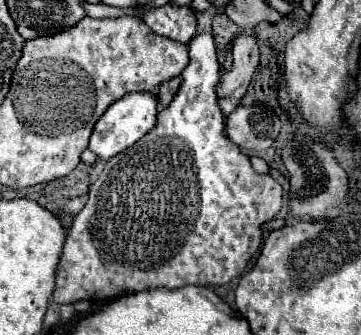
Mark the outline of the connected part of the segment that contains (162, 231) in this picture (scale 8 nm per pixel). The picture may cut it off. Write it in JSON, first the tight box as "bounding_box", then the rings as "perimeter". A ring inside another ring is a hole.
{"bounding_box":[52,32,282,304],"perimeter":[[[206,32],[206,34],[194,36],[194,40],[190,42],[188,48],[190,48],[190,64],[182,72],[182,84],[180,84],[174,100],[168,104],[168,108],[162,108],[158,112],[158,124],[154,124],[154,128],[142,140],[138,140],[138,144],[132,144],[126,152],[120,152],[118,156],[114,156],[106,162],[102,174],[98,176],[98,180],[88,190],[86,206],[82,208],[80,214],[74,216],[68,238],[66,238],[62,254],[60,254],[58,272],[56,272],[56,288],[54,288],[54,294],[52,294],[52,300],[56,304],[74,304],[78,300],[104,300],[104,298],[110,300],[110,298],[116,298],[118,294],[126,296],[126,294],[140,292],[144,288],[158,288],[158,286],[182,288],[182,286],[188,286],[188,284],[194,284],[194,286],[228,284],[230,280],[238,278],[244,272],[246,264],[250,262],[250,258],[260,248],[260,242],[262,242],[260,226],[264,222],[274,220],[274,216],[280,212],[280,208],[282,208],[282,186],[270,174],[258,174],[250,166],[250,158],[236,144],[232,144],[224,134],[224,114],[220,112],[218,98],[214,94],[214,86],[220,80],[220,64],[216,60],[216,46],[214,46],[212,34]]]}

